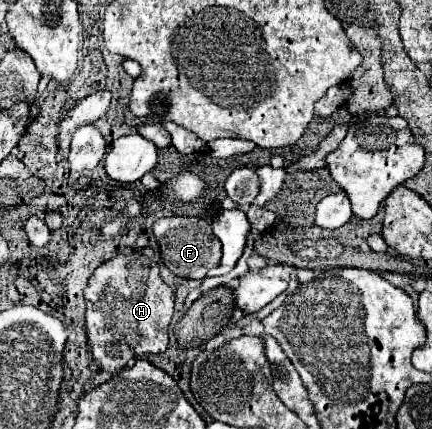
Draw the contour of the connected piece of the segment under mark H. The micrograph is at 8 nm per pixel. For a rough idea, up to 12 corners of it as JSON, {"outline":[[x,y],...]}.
{"outline":[[147,249],[101,263],[85,331],[101,371],[167,351],[175,293]]}

